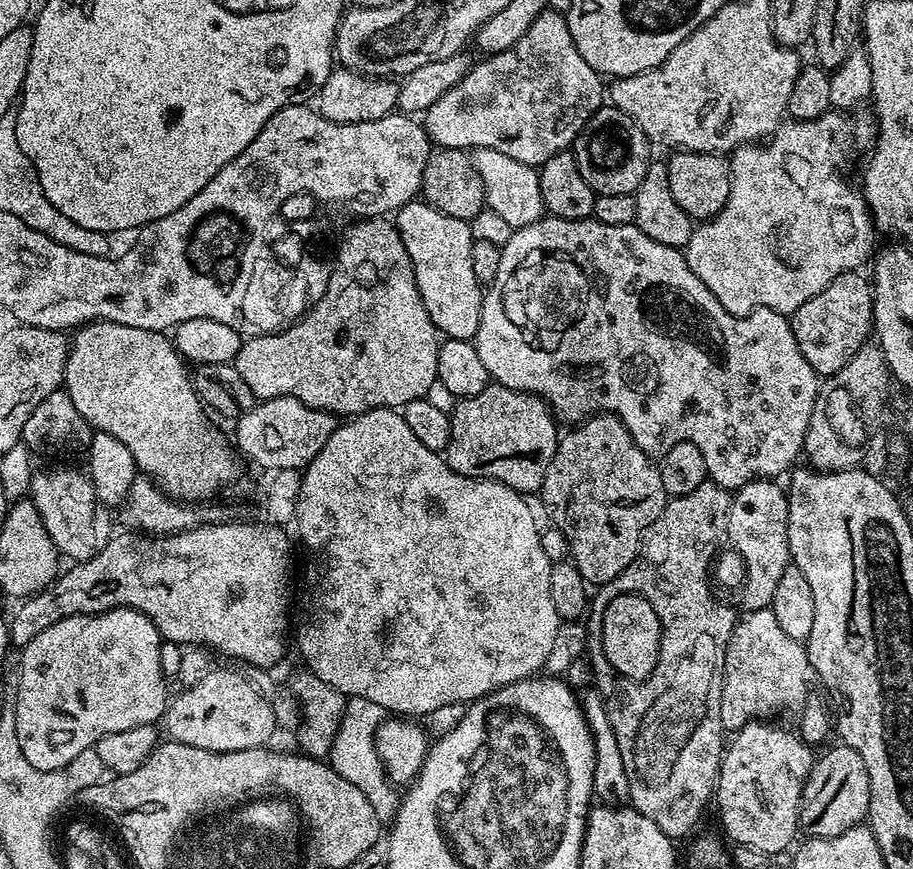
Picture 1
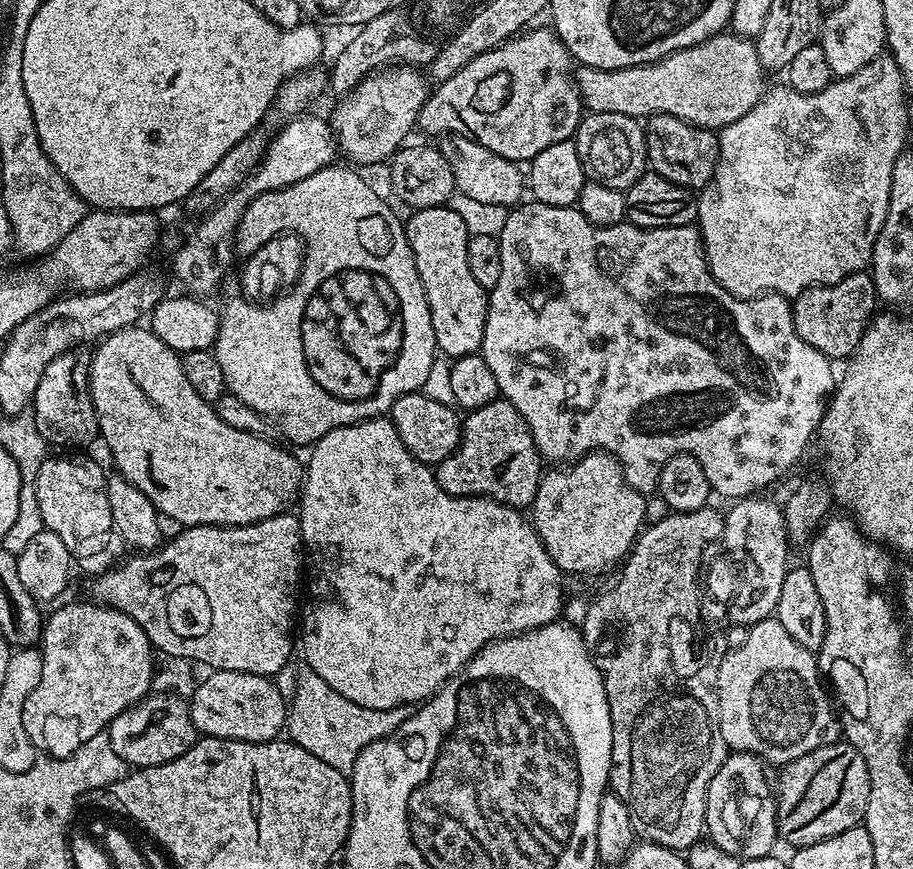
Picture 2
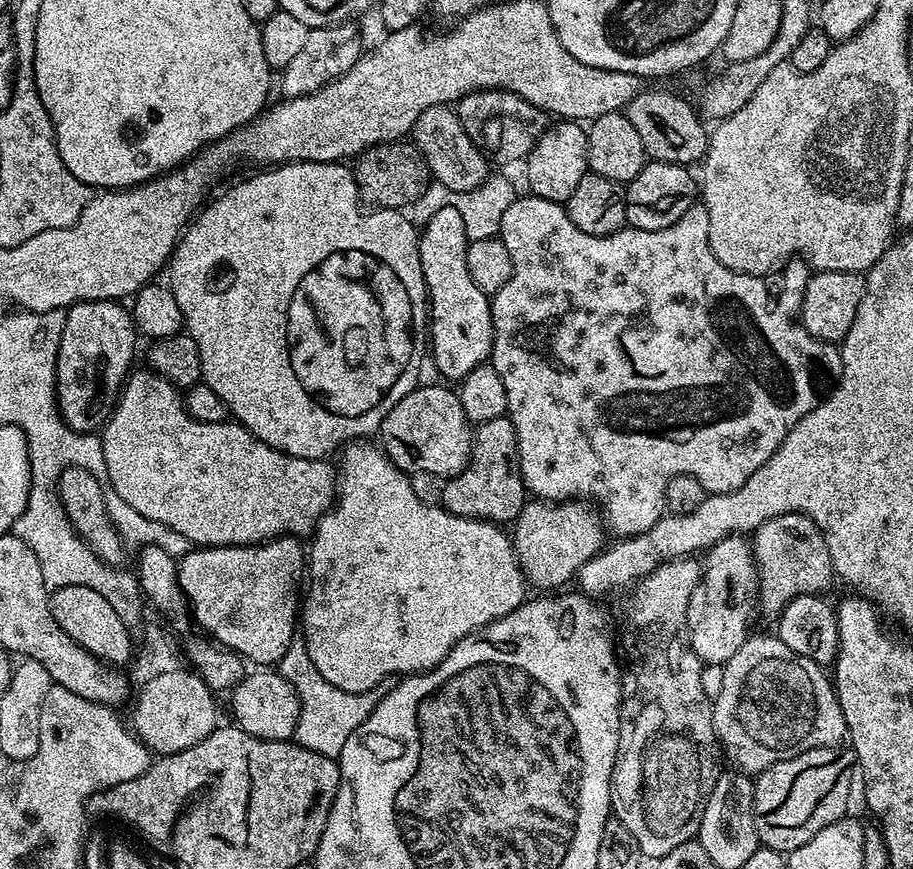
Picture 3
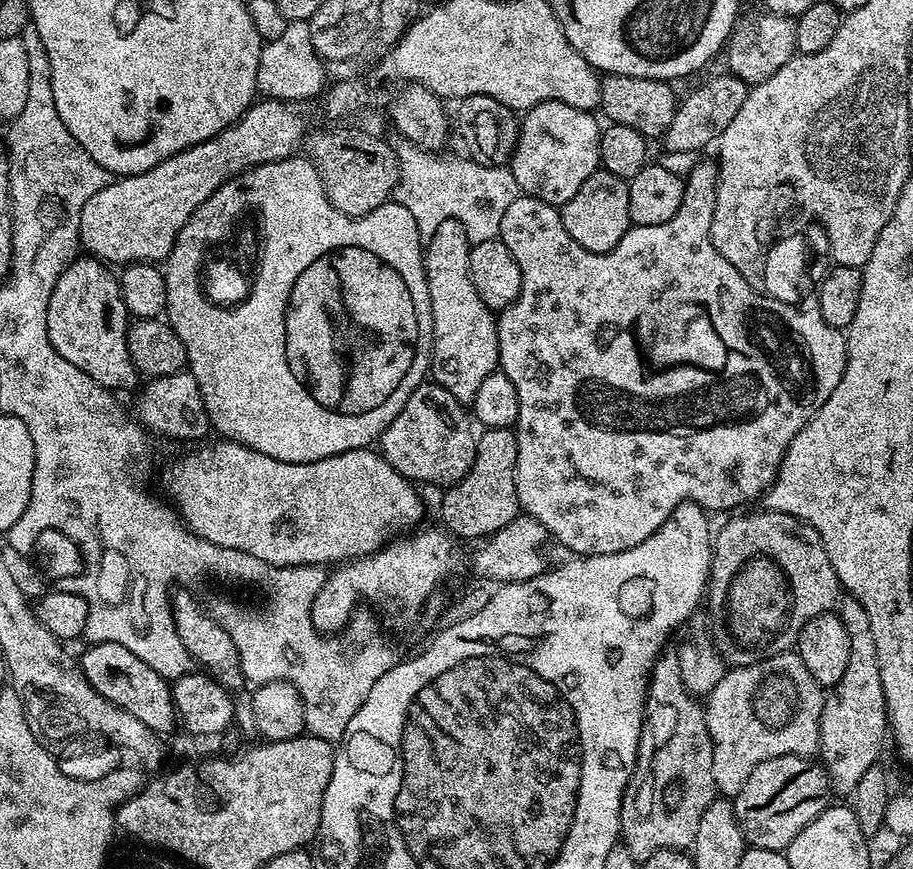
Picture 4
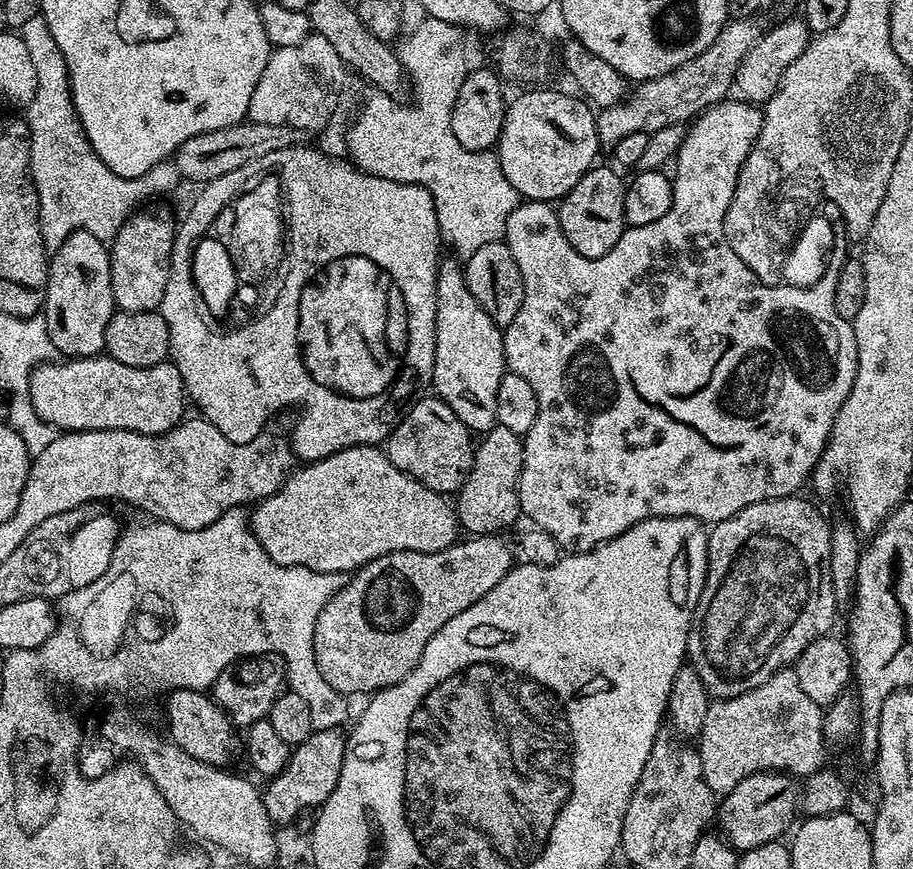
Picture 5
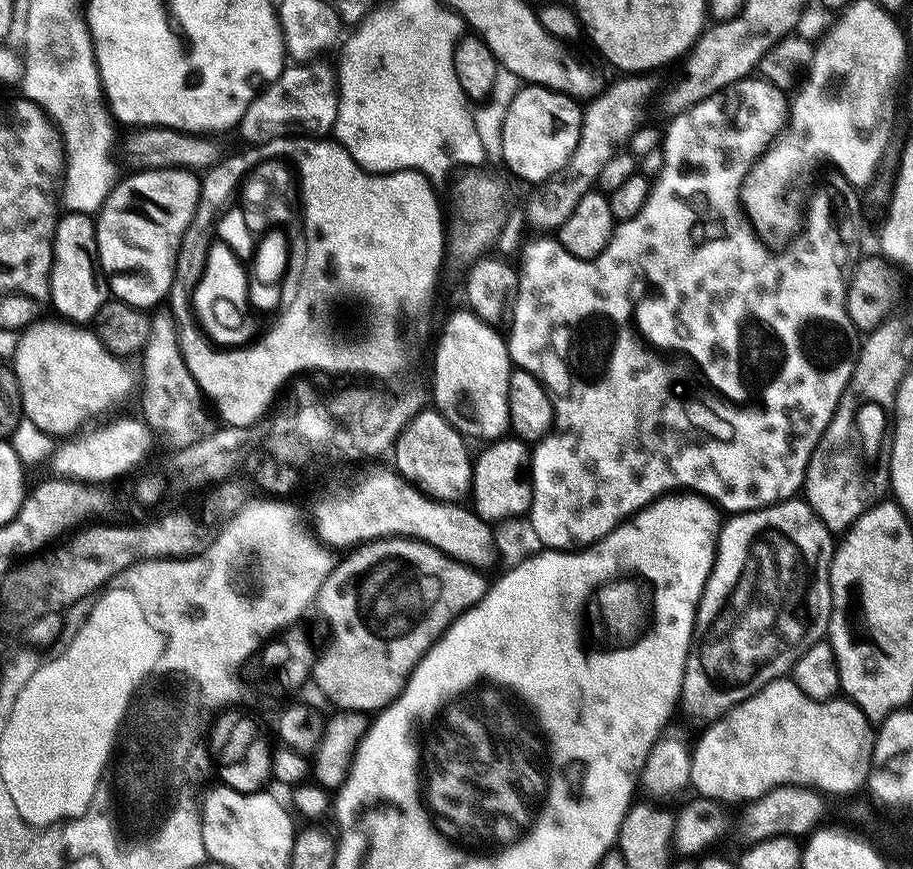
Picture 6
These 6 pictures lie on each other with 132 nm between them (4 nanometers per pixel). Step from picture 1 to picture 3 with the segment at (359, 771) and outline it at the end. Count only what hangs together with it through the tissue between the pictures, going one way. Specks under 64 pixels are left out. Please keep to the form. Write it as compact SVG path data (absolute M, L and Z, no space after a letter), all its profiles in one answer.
M293 642L286 650L286 654L278 665L280 675L286 678L294 686L294 690L300 699L300 717L294 737L295 743L301 744L306 750L314 750L323 756L339 757L342 746L346 746L346 738L354 734L362 722L376 708L378 699L375 691L371 692L347 692L338 690L338 686L330 686L318 670L314 670L314 662L310 662L308 652L303 643Z

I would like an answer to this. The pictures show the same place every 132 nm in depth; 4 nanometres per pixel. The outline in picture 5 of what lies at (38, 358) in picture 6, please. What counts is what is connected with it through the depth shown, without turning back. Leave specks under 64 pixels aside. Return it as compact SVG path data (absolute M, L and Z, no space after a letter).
M106 354L99 356L78 356L63 361L65 364L41 362L32 370L32 377L28 380L28 393L32 399L34 410L38 418L51 424L57 430L64 432L97 432L107 428L141 432L147 436L157 436L175 428L185 419L184 379L178 374L175 364L165 362L149 368L135 368L122 366L114 358Z

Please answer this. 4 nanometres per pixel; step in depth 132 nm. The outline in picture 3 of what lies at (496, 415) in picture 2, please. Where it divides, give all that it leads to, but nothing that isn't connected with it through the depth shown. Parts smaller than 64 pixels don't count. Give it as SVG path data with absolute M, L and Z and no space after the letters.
M507 415L475 425L468 465L445 484L448 485L440 492L439 503L450 514L471 520L490 520L501 526L515 521L525 506L526 489L520 473L516 431Z

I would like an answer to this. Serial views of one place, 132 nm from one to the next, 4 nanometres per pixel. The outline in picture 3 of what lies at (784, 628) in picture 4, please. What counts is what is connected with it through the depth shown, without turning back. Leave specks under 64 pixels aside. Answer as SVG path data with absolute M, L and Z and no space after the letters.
M785 512L778 518L770 518L760 528L757 528L750 540L752 557L756 559L756 575L760 577L758 593L758 608L761 613L772 618L779 617L781 610L794 598L799 596L814 596L827 593L827 588L834 581L830 550L826 550L826 542L813 520L803 512Z

